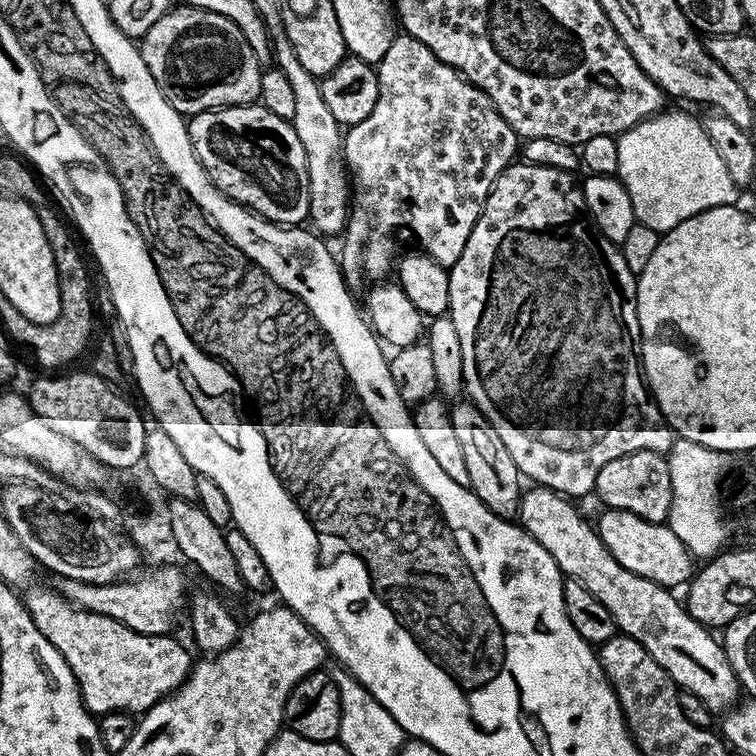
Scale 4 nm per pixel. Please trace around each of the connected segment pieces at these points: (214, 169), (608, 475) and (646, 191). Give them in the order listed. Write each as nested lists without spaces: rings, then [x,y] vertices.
[[[253,102],[199,112],[187,125],[198,162],[223,196],[272,224],[300,226],[309,219],[310,178],[306,150],[302,150],[302,142],[298,142],[298,134],[289,121]]]
[[[638,450],[634,454],[614,458],[614,462],[606,462],[606,466],[598,470],[594,492],[595,495],[600,495],[605,509],[617,508],[623,512],[638,514],[638,518],[651,524],[665,523],[672,505],[672,487],[667,459],[661,453],[650,450]]]
[[[661,110],[655,116],[640,121],[632,128],[620,133],[616,145],[618,146],[618,178],[626,186],[630,194],[630,202],[634,206],[637,221],[650,226],[661,234],[678,226],[683,220],[697,216],[711,208],[723,204],[735,205],[738,186],[730,178],[722,158],[718,158],[718,150],[710,146],[710,138],[706,138],[706,130],[699,119],[687,116],[684,112],[668,112]]]

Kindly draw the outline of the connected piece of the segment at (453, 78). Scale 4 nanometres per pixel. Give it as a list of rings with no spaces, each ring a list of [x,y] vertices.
[[[397,34],[394,42],[390,42],[390,50],[386,50],[386,58],[380,60],[376,73],[378,102],[374,111],[367,118],[362,118],[362,122],[351,125],[342,136],[342,160],[350,173],[354,203],[342,236],[344,253],[339,253],[338,263],[345,281],[352,286],[364,280],[356,265],[356,244],[364,244],[360,264],[365,274],[384,276],[391,268],[393,271],[398,256],[396,235],[399,232],[404,236],[412,235],[420,243],[419,251],[423,255],[443,268],[451,269],[452,264],[462,258],[466,238],[470,238],[470,230],[474,230],[474,222],[478,222],[482,214],[496,177],[513,163],[518,154],[515,130],[508,125],[506,118],[502,118],[502,114],[498,114],[487,94],[446,66],[446,62],[422,46],[418,38]]]

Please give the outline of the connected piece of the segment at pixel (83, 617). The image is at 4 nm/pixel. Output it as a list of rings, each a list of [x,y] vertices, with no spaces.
[[[28,588],[22,595],[22,606],[28,611],[30,622],[36,629],[46,634],[50,646],[58,650],[62,658],[70,666],[76,679],[76,687],[81,700],[88,711],[93,714],[106,712],[127,712],[143,714],[153,708],[159,700],[176,691],[184,679],[192,671],[194,656],[191,656],[178,641],[175,635],[147,636],[130,630],[122,622],[114,618],[106,618],[102,614],[90,614],[81,608],[73,608],[70,602],[63,600],[57,592],[44,588]]]

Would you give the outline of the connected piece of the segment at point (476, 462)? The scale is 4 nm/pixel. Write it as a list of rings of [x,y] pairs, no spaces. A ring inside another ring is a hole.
[[[471,402],[451,405],[450,411],[454,430],[458,433],[458,443],[462,445],[462,454],[466,454],[466,470],[470,473],[467,487],[473,494],[494,513],[495,516],[512,518],[519,513],[522,495],[522,477],[514,458],[510,458],[510,450],[506,450],[502,438],[498,438],[498,430],[490,426],[490,422],[477,410]]]

